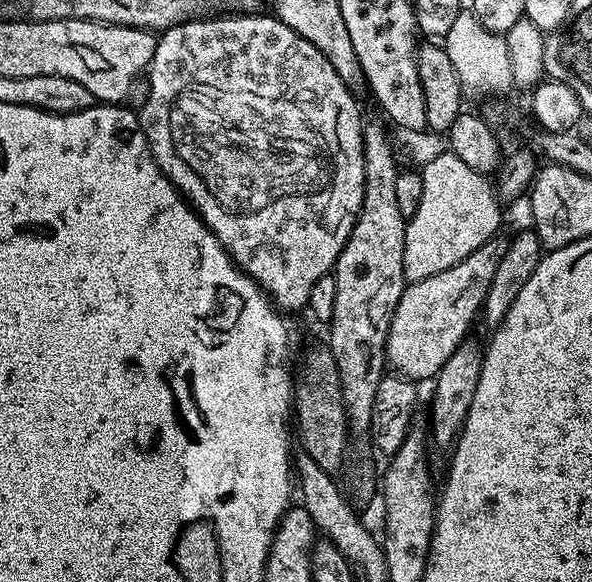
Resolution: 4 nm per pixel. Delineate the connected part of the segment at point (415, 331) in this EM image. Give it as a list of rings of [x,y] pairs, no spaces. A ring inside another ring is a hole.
[[[486,243],[469,253],[467,259],[463,259],[457,265],[445,269],[441,273],[433,273],[433,277],[425,277],[416,283],[407,283],[403,288],[403,296],[397,305],[397,309],[391,318],[389,333],[387,334],[386,362],[391,363],[400,376],[412,381],[419,379],[434,380],[439,372],[446,368],[449,360],[456,354],[459,342],[467,335],[475,314],[486,304],[487,294],[493,285],[493,273],[495,266],[501,265],[501,259],[493,254],[491,243]]]

